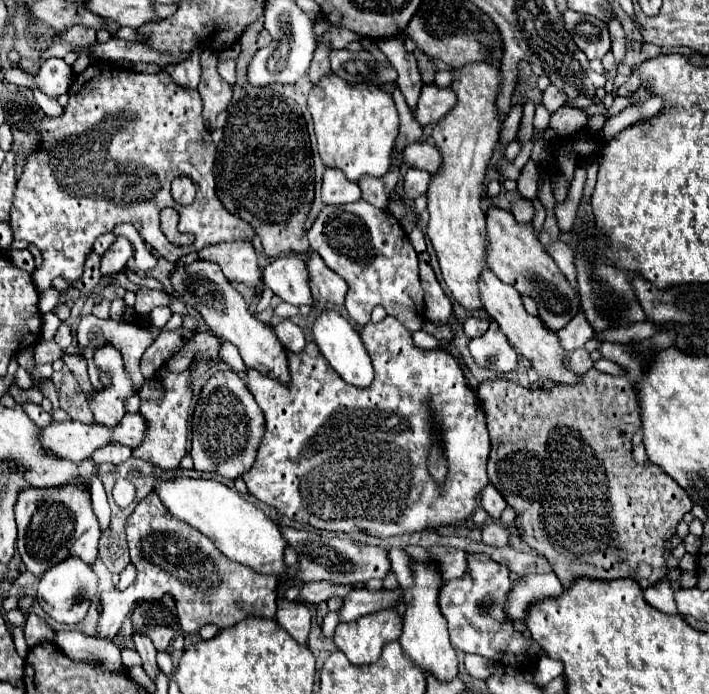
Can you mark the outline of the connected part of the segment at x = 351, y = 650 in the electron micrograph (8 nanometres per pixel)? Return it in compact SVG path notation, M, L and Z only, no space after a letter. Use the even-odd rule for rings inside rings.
M395 609L361 615L351 623L341 623L335 629L335 645L355 665L375 663L381 657L385 643L399 639L403 621Z

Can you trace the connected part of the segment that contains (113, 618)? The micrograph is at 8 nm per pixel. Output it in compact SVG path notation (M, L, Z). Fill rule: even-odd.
M151 493L139 501L135 511L125 523L127 547L131 563L137 569L135 581L125 591L101 593L101 617L97 623L99 639L113 639L127 617L127 611L139 601L155 601L163 595L171 595L177 605L177 617L183 631L193 633L203 625L217 625L227 629L245 617L269 617L275 619L277 611L277 579L273 575L259 575L253 569L229 561L205 535L187 527L187 523L175 519L159 495Z

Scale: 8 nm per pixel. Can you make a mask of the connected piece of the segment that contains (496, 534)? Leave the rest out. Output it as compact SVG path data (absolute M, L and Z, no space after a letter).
M489 519L483 525L483 543L491 545L491 547L505 547L509 545L509 531L503 523L497 523L493 519Z

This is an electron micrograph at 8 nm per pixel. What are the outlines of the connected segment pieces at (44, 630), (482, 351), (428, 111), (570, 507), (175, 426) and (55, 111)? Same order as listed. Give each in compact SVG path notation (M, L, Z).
M29 613L23 633L25 633L25 641L29 647L41 645L41 643L55 643L55 631L45 623L45 619L41 619L35 613Z
M493 321L485 335L471 339L469 351L479 367L493 369L497 373L509 373L517 369L517 351L509 345L505 335L499 331L499 325Z
M435 83L423 85L415 117L423 127L435 125L439 119L443 119L443 115L447 115L447 111L451 111L453 105L455 93L451 93L451 87L437 87Z
M593 367L591 371L587 371L583 375L583 383L579 383L579 385L553 385L549 391L543 391L543 389L529 391L529 389L519 387L513 381L497 379L497 381L481 383L477 389L477 399L481 401L481 407L485 411L489 439L491 439L491 453L489 453L489 463L487 463L489 481L497 487L497 491L505 497L505 501L517 511L515 525L517 525L523 541L529 543L539 555L545 555L545 559L551 563L551 567L553 567L555 575L559 577L559 581L563 583L563 587L571 587L571 583L575 579L581 579L581 577L603 579L603 581L629 577L629 579L637 581L639 587L647 589L647 587L655 585L659 579L667 577L667 573L669 573L667 571L667 559L665 559L667 541L671 537L675 537L677 523L683 519L685 513L689 513L693 509L693 501L663 469L655 467L655 463L651 463L647 459L645 465L639 465L633 459L631 439L633 439L633 435L641 423L641 419L639 419L639 397L635 395L635 385L625 375L613 377L613 375L601 373Z
M189 367L181 373L165 373L161 377L155 377L161 383L165 395L159 401L153 401L153 399L141 401L139 413L147 419L147 439L143 439L143 443L133 449L133 457L149 461L151 465L161 467L165 471L179 467L179 461L187 453L187 429L189 429L189 421L187 420L193 413L191 375L193 375L193 367Z
M33 89L33 97L35 97L37 105L39 105L39 107L45 111L45 115L47 115L47 117L63 115L63 107L61 107L57 101L49 99L45 93L41 93L41 91L35 91L35 89Z

